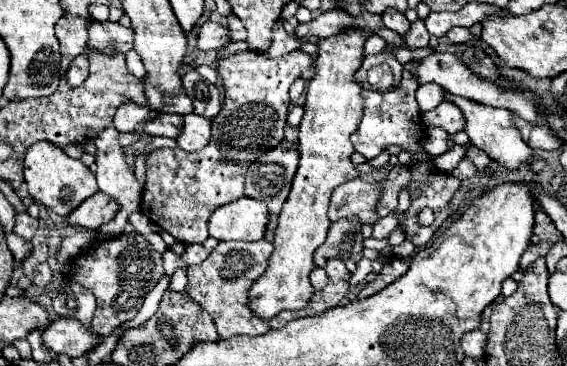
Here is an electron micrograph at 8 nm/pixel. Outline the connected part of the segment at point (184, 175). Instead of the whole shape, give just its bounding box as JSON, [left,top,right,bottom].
[140,49,312,243]

